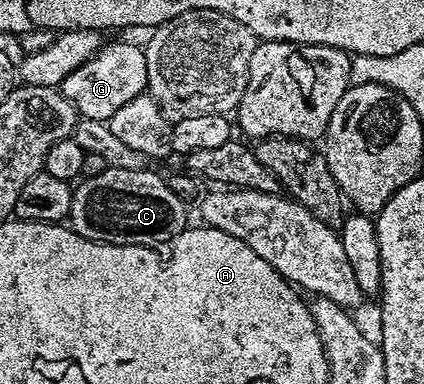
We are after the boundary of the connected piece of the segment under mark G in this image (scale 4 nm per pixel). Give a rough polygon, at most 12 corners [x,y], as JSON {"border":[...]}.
{"border":[[107,42],[63,79],[82,119],[144,95],[146,51]]}

